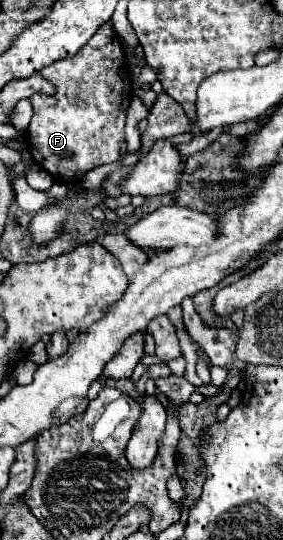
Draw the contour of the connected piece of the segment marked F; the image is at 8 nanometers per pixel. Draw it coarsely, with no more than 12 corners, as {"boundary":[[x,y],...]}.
{"boundary":[[103,23],[39,73],[27,145],[57,181],[121,159],[127,55]]}

